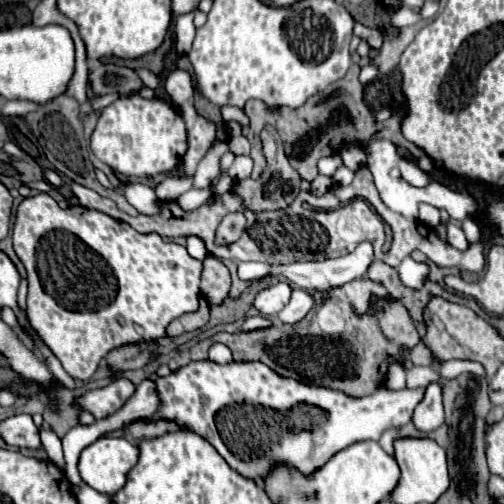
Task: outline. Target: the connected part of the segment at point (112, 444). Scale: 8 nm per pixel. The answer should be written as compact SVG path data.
M102 436L82 450L78 470L82 480L94 490L116 494L116 490L128 480L128 470L132 470L138 456L140 448L124 436Z

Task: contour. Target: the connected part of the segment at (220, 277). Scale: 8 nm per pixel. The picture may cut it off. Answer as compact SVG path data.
M208 254L202 270L202 294L210 304L220 304L230 290L230 272L220 258Z

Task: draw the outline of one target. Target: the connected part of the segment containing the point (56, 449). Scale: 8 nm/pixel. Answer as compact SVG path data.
M40 428L40 438L42 438L42 446L44 446L48 458L50 458L60 470L64 470L64 452L62 452L62 446L60 446L60 438L58 438L54 432L44 430L44 428Z

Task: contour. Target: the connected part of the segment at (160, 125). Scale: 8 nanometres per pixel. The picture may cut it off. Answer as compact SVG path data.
M130 96L130 98L112 102L108 108L104 108L102 116L98 118L96 130L92 134L92 152L104 164L108 164L116 174L122 174L122 176L150 178L150 176L158 176L158 174L168 174L182 160L182 156L186 154L186 148L188 148L188 142L186 142L184 120L180 118L180 114L176 110L172 110L170 104L166 104L158 98L146 100L142 96Z

